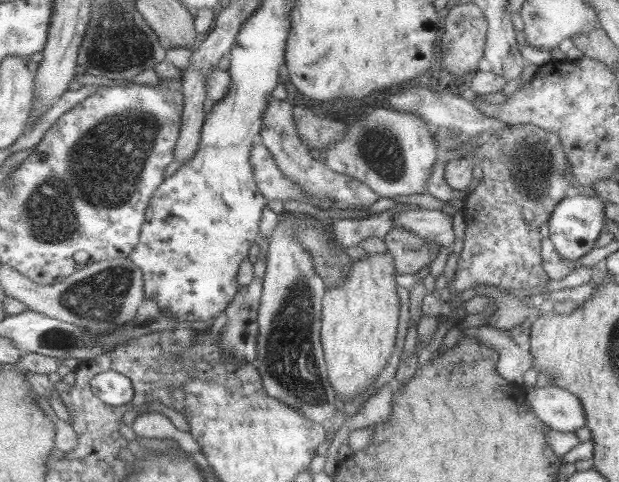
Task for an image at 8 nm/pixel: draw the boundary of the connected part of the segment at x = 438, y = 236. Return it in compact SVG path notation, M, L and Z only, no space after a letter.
M419 208L416 211L399 211L393 215L393 228L405 228L421 239L439 246L451 246L453 230L451 217L440 211Z

